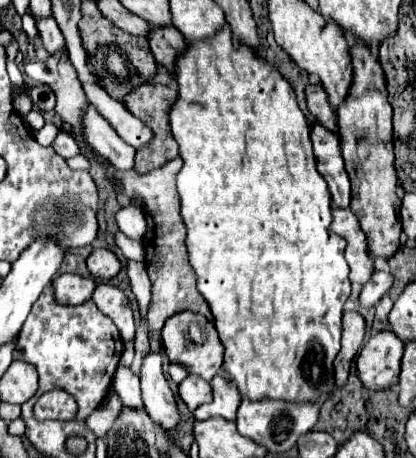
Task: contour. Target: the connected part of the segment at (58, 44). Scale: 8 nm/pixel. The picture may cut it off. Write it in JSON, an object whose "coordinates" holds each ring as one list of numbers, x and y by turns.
{"coordinates":[[43,19,37,23,43,47,47,49,47,53,65,53,67,45,65,45,65,37,57,25,55,19]]}

